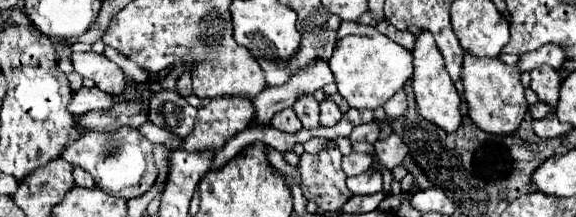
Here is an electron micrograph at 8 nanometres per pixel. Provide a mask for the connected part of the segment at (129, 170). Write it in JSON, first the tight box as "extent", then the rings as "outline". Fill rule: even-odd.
{"extent":[61,127,159,199],"outline":[[[119,127],[111,133],[83,131],[79,139],[67,145],[61,157],[71,165],[79,165],[89,171],[101,191],[123,199],[143,195],[153,187],[159,175],[159,169],[153,159],[153,143],[133,127]]]}

